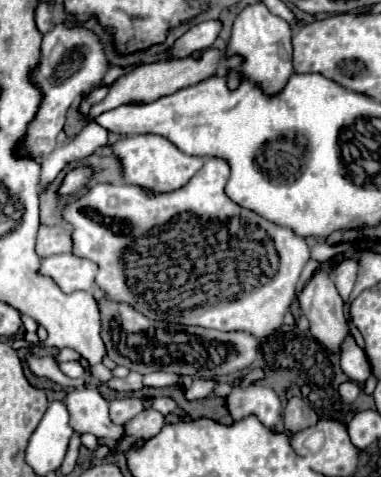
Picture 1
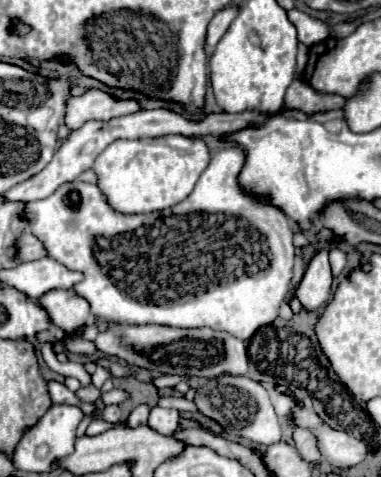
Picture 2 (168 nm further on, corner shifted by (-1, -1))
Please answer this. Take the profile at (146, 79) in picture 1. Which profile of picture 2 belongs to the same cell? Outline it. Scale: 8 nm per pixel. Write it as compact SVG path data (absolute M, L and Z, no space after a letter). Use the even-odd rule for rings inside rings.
M88 90L84 96L68 100L66 126L76 130L88 120L112 120L116 116L138 112L140 108L140 102L134 98L120 100L104 90Z

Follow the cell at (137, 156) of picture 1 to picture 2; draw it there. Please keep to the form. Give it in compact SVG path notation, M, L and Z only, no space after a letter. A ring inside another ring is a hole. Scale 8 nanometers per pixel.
M160 136L112 142L94 162L98 186L118 212L154 212L182 202L210 162L206 144L198 138Z

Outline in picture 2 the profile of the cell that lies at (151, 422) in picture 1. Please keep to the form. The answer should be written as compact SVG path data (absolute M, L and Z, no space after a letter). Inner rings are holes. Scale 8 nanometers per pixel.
M154 406L148 416L148 426L164 436L174 434L178 428L178 422L180 422L178 410L168 410L168 408L160 408L160 406Z

